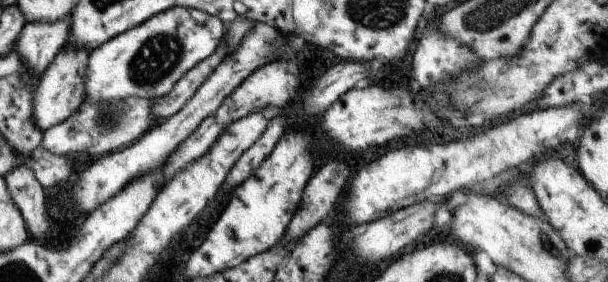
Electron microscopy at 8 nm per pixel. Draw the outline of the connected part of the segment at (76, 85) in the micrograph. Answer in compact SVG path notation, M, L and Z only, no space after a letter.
M66 44L39 78L32 112L34 112L36 126L40 130L45 131L60 122L64 122L78 110L78 106L85 100L84 74L88 68L90 54L92 54L90 48L72 48Z

